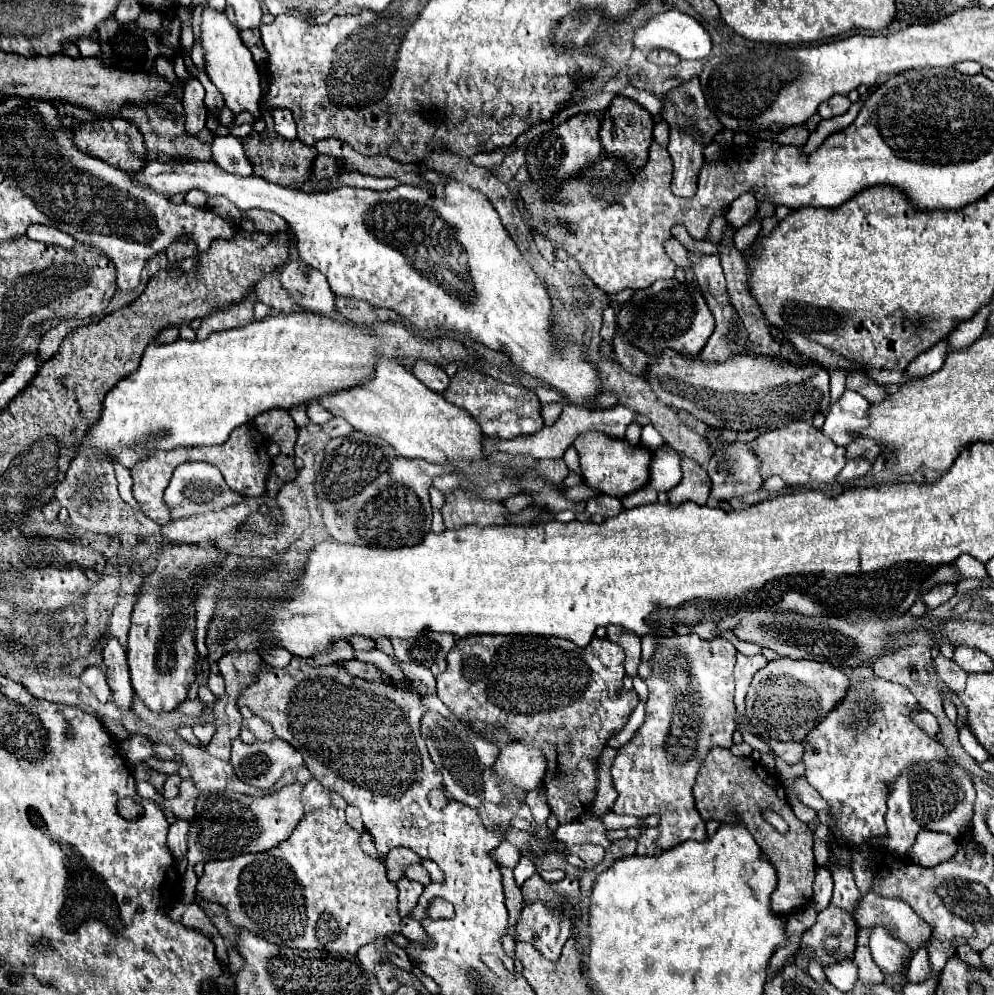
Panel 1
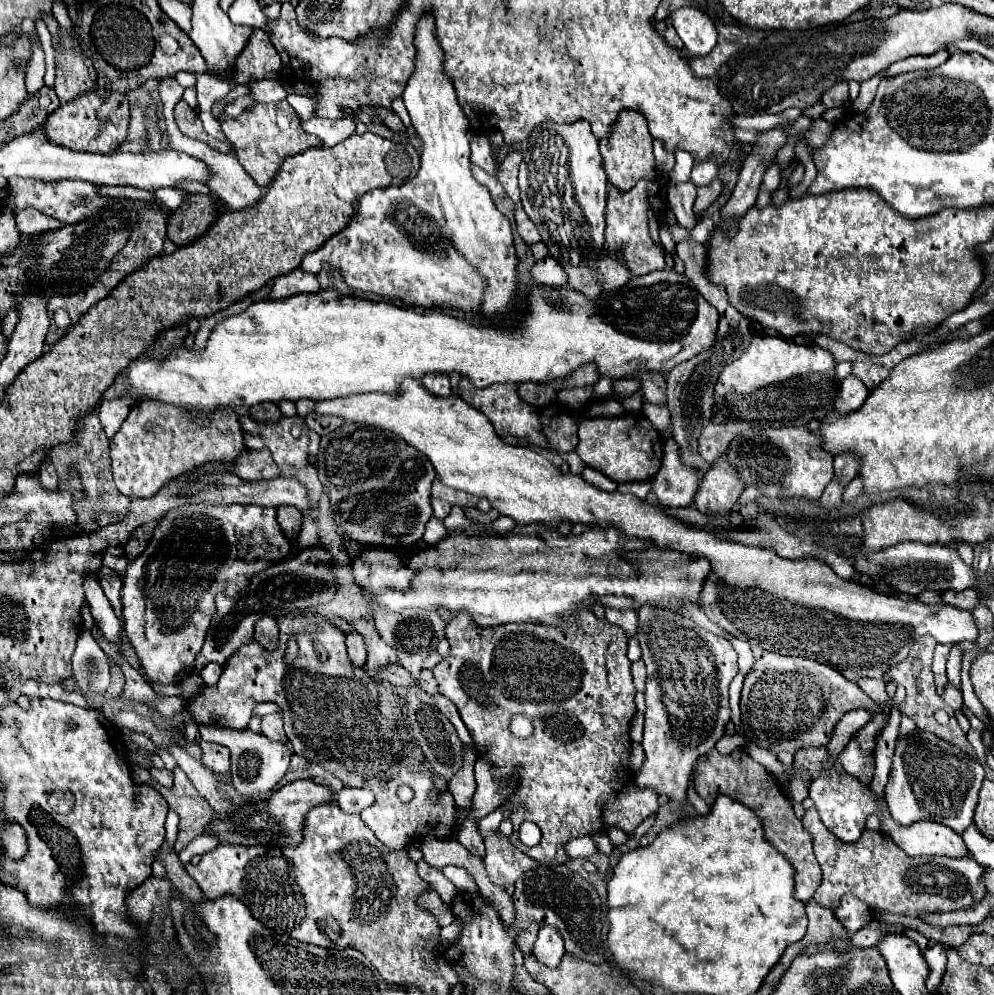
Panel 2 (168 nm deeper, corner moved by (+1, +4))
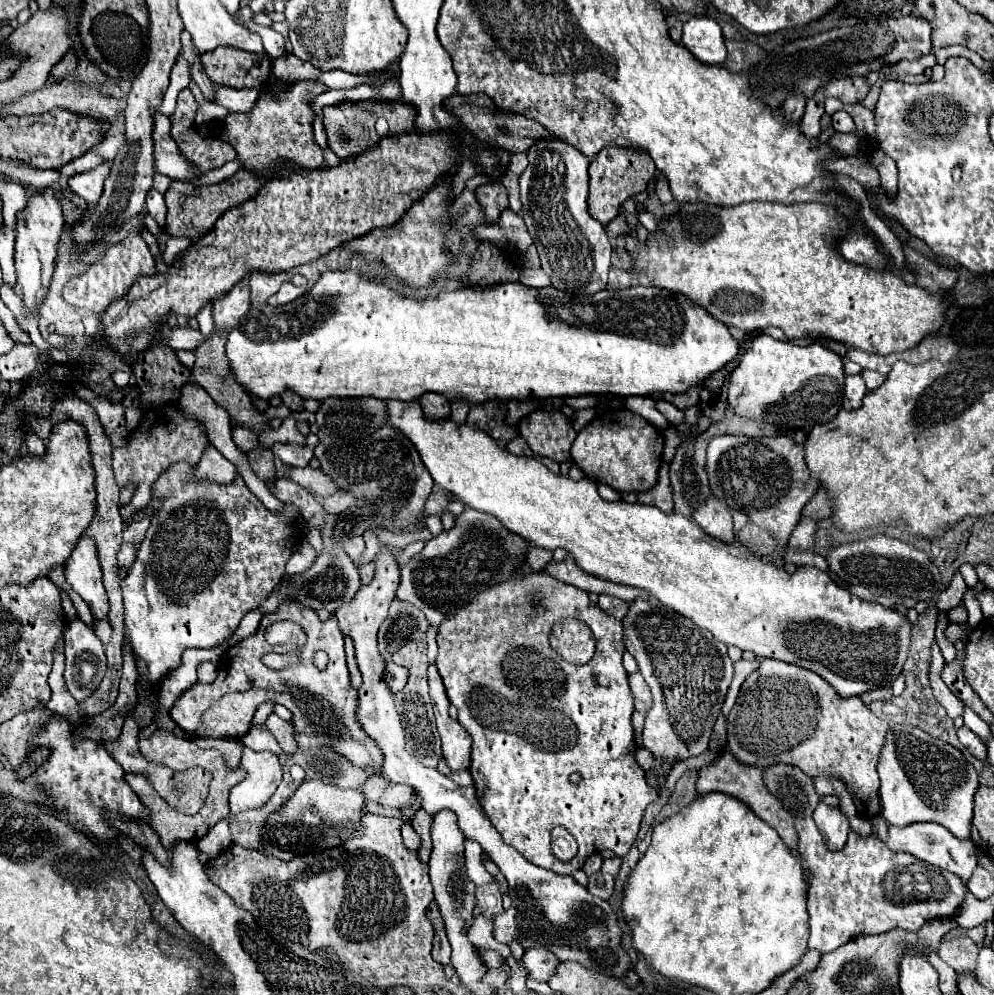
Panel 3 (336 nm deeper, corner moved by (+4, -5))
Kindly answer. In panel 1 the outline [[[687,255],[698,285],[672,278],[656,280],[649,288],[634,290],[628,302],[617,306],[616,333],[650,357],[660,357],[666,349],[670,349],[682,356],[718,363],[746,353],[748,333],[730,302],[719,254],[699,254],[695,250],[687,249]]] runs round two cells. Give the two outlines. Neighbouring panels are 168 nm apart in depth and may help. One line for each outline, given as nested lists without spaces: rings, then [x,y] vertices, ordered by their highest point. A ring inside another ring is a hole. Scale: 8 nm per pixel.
[[[687,249],[687,255],[690,269],[692,269],[695,274],[698,288],[700,288],[707,306],[715,319],[713,334],[711,334],[709,340],[705,343],[704,348],[696,357],[705,362],[718,363],[725,362],[728,358],[737,356],[738,354],[746,353],[748,333],[741,318],[739,318],[737,311],[734,311],[730,302],[719,254],[699,254],[699,252],[695,252],[695,250]]]
[[[676,278],[656,280],[649,288],[634,290],[628,302],[617,306],[616,313],[616,333],[650,357],[660,357],[666,349],[682,356],[696,357],[713,334],[715,326],[714,316],[698,285],[679,282]]]

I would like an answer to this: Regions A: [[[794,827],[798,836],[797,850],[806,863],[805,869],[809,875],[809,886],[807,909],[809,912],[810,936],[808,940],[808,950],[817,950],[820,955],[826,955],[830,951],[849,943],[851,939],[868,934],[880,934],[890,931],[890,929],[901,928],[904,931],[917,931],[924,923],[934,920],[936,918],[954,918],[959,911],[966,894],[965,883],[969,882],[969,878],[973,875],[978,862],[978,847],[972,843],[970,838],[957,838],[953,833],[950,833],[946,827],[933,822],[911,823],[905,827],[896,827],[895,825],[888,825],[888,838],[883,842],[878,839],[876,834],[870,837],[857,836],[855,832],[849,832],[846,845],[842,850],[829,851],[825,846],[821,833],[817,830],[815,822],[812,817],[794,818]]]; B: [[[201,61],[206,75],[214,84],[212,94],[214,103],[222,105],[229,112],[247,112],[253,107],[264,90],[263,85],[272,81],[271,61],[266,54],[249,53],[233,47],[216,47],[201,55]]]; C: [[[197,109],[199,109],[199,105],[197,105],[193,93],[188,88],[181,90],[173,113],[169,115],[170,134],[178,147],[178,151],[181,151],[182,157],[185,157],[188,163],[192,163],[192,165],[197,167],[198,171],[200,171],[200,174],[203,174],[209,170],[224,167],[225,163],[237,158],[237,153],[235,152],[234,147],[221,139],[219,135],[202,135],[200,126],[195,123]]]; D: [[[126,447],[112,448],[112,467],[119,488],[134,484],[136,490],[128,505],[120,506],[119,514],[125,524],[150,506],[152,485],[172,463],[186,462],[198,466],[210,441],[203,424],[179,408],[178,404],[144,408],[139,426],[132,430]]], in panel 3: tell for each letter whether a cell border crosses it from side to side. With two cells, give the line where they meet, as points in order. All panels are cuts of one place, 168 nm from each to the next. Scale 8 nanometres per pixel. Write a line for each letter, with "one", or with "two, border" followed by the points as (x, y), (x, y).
A: two, border (884, 841), (892, 850), (909, 852), (926, 862), (944, 870), (949, 870), (964, 886)
B: two, border (214, 84), (220, 83), (235, 88), (246, 87), (262, 91)
C: one
D: one

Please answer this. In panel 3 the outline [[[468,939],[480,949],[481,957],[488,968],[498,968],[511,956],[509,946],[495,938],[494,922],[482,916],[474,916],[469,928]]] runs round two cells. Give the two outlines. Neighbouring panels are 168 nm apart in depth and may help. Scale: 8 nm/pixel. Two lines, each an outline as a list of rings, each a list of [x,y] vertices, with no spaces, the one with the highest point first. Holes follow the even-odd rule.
[[[474,916],[473,925],[471,925],[468,931],[468,939],[480,950],[495,951],[497,955],[501,955],[505,960],[511,956],[509,946],[505,943],[500,943],[499,940],[495,938],[494,922],[482,916]]]
[[[481,949],[480,954],[483,958],[483,962],[485,962],[485,966],[488,968],[498,968],[506,961],[503,957],[501,957],[501,955],[497,955],[495,951]]]

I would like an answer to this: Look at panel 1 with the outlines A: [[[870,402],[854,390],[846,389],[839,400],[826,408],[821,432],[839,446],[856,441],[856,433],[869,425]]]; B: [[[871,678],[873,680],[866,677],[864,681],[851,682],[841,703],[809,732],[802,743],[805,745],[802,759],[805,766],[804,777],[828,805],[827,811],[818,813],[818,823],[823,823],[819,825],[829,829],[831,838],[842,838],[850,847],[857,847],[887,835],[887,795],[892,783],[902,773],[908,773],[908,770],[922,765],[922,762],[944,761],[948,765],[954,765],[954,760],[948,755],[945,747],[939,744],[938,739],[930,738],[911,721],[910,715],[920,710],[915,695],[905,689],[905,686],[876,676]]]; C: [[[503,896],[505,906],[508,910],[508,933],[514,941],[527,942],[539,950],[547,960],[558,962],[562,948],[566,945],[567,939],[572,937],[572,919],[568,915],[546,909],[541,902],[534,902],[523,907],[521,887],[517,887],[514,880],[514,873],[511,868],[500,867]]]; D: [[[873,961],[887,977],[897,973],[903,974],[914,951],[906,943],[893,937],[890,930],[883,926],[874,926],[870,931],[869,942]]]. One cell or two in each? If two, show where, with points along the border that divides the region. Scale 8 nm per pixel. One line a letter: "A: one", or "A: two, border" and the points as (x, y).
A: one
B: one
C: two, border (523, 907), (516, 923), (518, 940)
D: one

